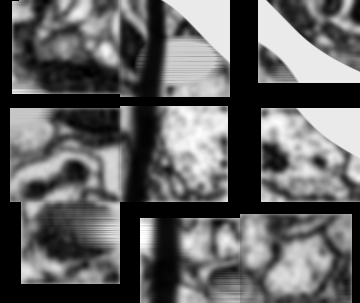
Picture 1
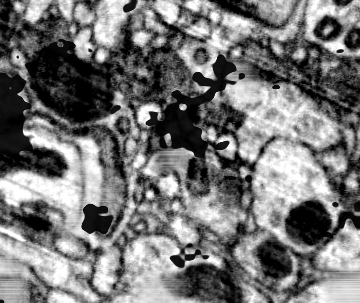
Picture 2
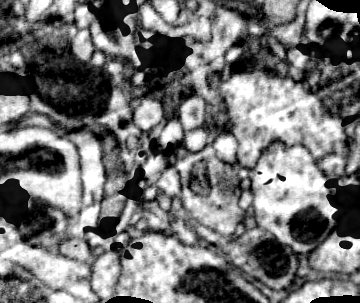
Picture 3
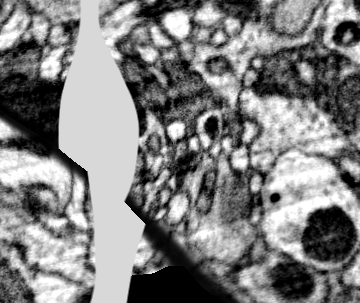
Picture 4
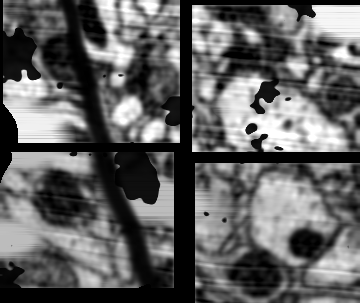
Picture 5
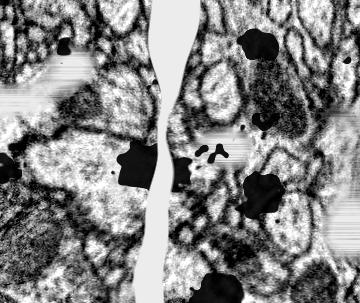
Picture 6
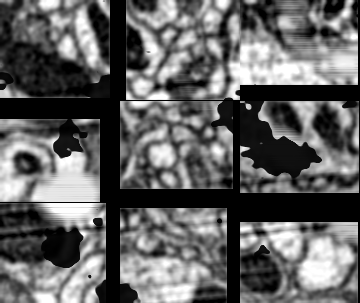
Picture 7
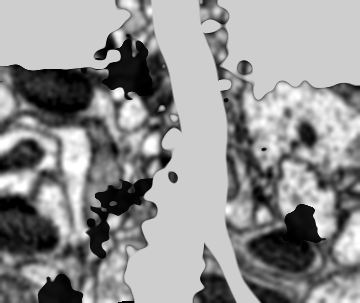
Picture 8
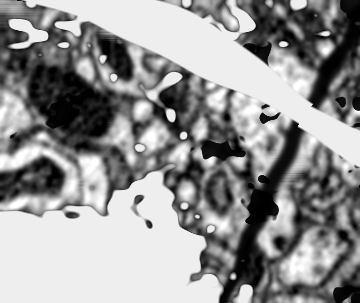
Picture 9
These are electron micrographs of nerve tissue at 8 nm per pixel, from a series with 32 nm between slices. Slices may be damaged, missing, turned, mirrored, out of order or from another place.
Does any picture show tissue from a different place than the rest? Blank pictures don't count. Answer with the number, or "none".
6

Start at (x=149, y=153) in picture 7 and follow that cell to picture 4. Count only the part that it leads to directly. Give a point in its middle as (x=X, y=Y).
(x=178, y=209)

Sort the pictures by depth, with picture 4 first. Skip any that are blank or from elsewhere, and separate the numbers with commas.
4, 2, 3, 5, 9, 8, 1, 7

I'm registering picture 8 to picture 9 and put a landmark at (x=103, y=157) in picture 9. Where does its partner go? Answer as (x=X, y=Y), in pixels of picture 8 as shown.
(x=86, y=133)

